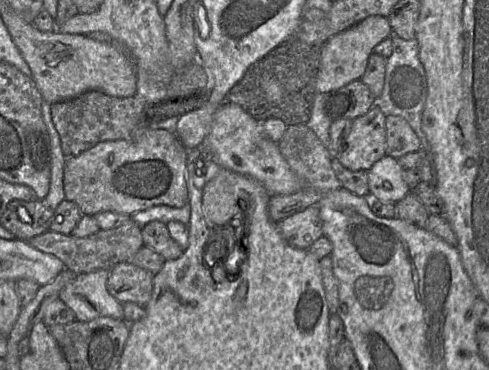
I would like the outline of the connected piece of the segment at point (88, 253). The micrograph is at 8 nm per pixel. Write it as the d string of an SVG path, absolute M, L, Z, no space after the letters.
M133 220L113 229L99 230L98 232L83 238L73 237L48 230L37 235L27 242L34 248L59 258L66 269L76 273L89 273L100 269L110 270L121 262L131 262L135 254L144 246L141 227Z

